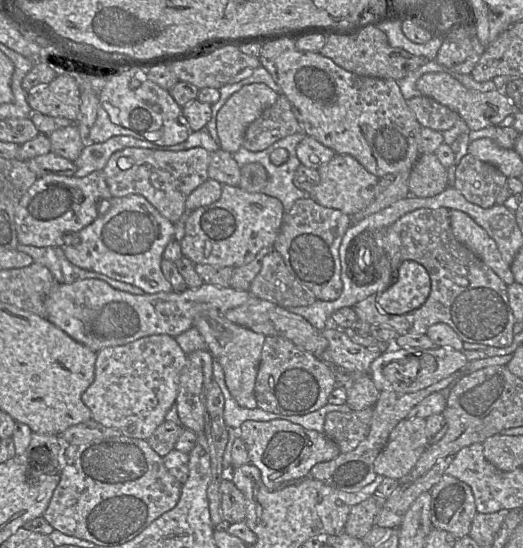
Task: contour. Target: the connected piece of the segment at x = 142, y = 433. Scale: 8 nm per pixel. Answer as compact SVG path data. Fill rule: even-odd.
M167 334L103 348L97 352L94 380L81 399L96 422L117 429L127 437L148 440L175 403L186 356L175 338Z

